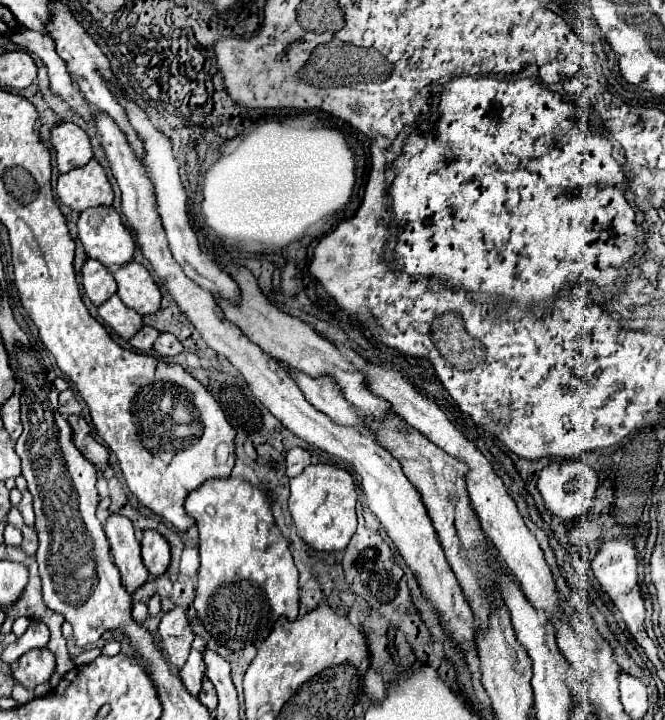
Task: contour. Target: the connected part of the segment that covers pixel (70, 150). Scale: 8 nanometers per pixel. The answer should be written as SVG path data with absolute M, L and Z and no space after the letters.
M57 122L51 128L51 144L55 148L57 168L61 174L71 168L85 166L93 158L87 132L73 122Z

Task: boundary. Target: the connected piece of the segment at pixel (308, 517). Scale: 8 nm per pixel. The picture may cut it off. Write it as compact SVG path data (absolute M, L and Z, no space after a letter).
M315 464L307 466L299 476L291 480L289 512L301 538L315 550L335 552L347 548L357 528L355 504L355 482L353 476L343 468L335 468L331 464Z

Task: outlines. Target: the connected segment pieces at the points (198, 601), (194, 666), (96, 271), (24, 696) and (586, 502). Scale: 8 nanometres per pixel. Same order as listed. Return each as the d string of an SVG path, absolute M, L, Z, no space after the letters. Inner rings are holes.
M237 478L209 480L193 490L185 500L185 510L195 518L199 528L199 584L195 594L195 610L205 630L225 648L239 652L245 644L259 646L267 636L267 622L277 622L279 616L297 620L299 612L299 572L293 562L289 542L275 524L271 500L261 488Z
M191 650L187 664L183 666L183 670L179 670L179 678L183 680L185 688L193 696L199 694L199 688L201 688L201 682L203 682L203 674L205 674L205 662L201 658L201 652Z
M87 260L81 272L81 282L85 288L85 294L89 296L89 300L99 306L103 302L107 302L115 292L117 292L117 284L113 274L99 262L99 260Z
M20 684L14 686L12 693L12 698L19 704L25 704L34 698L34 692L28 690Z
M571 460L565 464L553 462L541 470L537 488L543 496L545 508L553 516L557 516L561 520L575 520L575 518L581 518L593 504L595 490L597 490L597 474L589 464L585 464L581 460Z

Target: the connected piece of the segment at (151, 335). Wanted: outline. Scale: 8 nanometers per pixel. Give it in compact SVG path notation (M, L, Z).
M143 326L135 338L131 338L131 346L141 350L141 352L147 352L147 354L153 354L153 344L155 340L159 338L159 330L153 328L153 326Z

